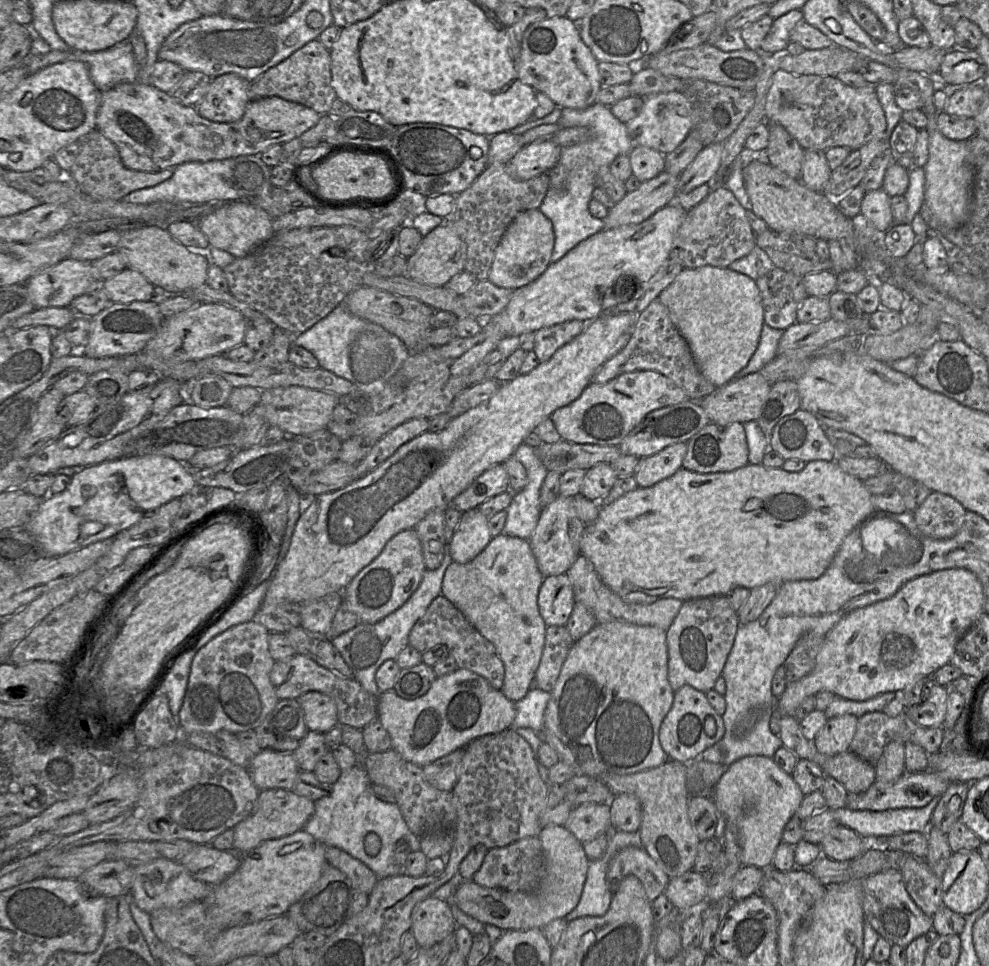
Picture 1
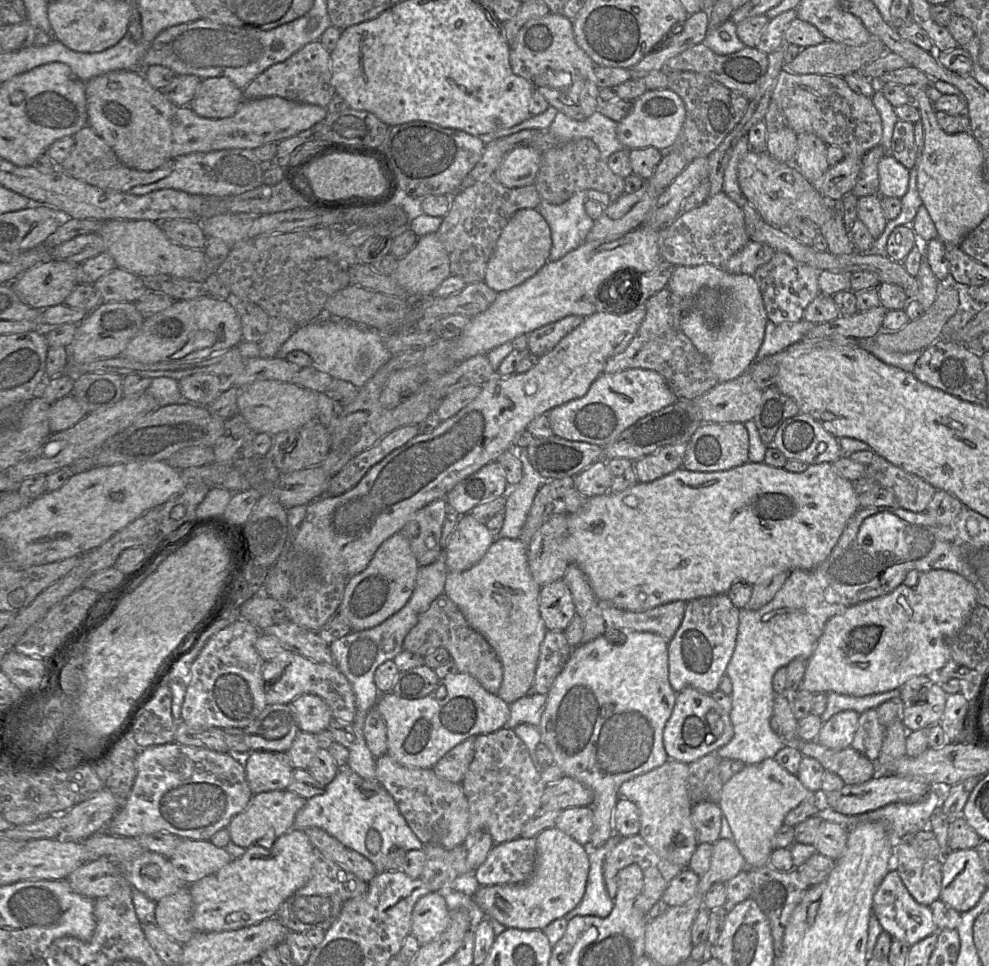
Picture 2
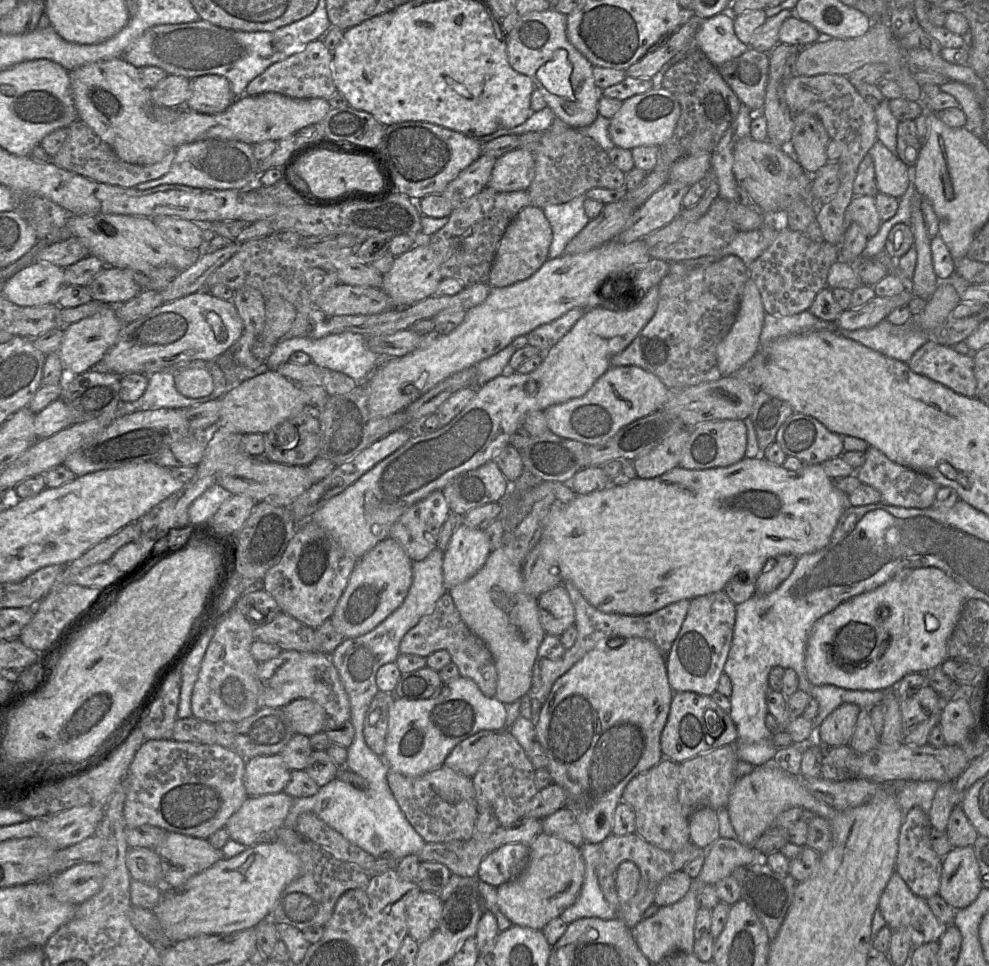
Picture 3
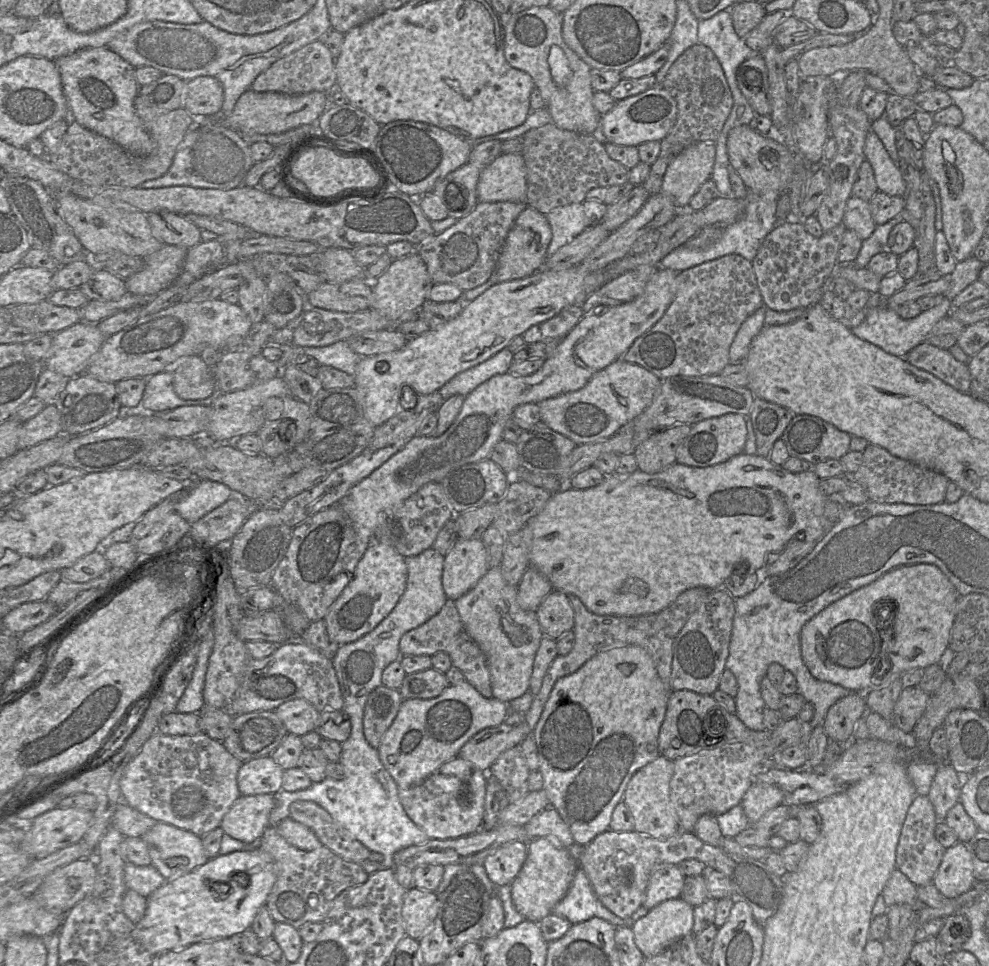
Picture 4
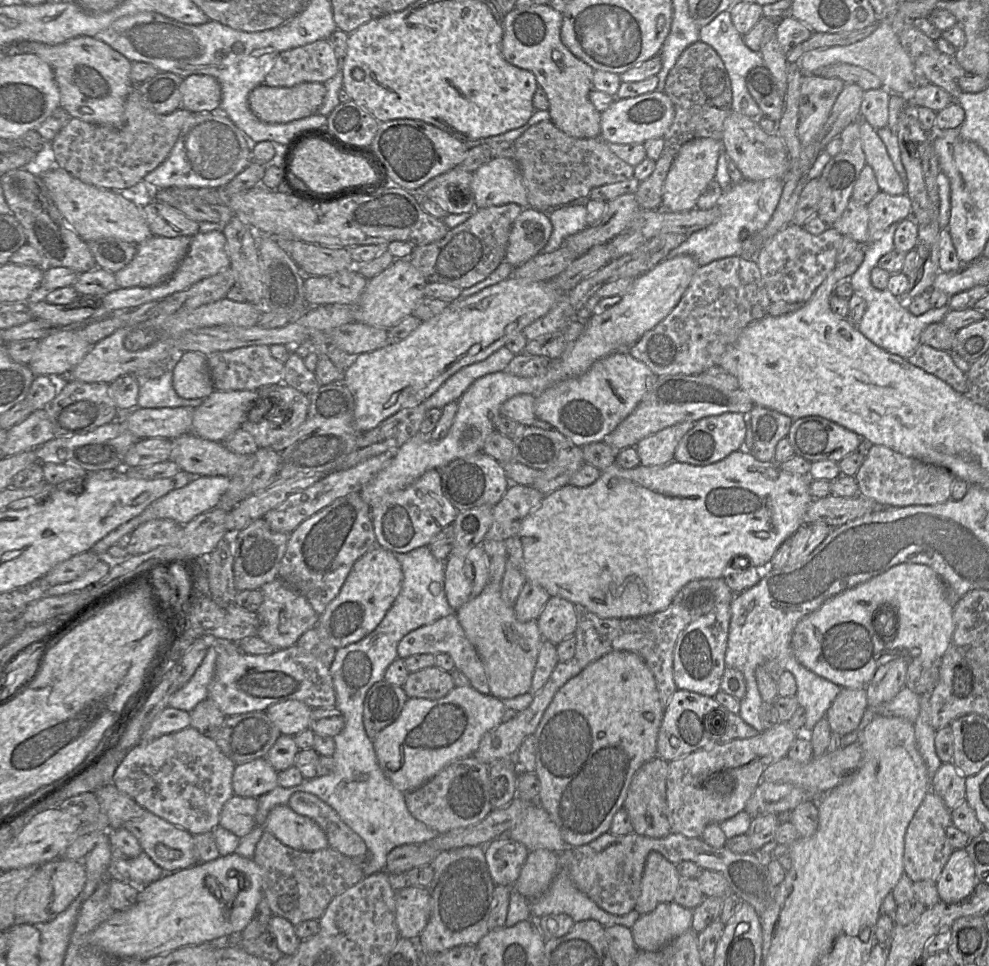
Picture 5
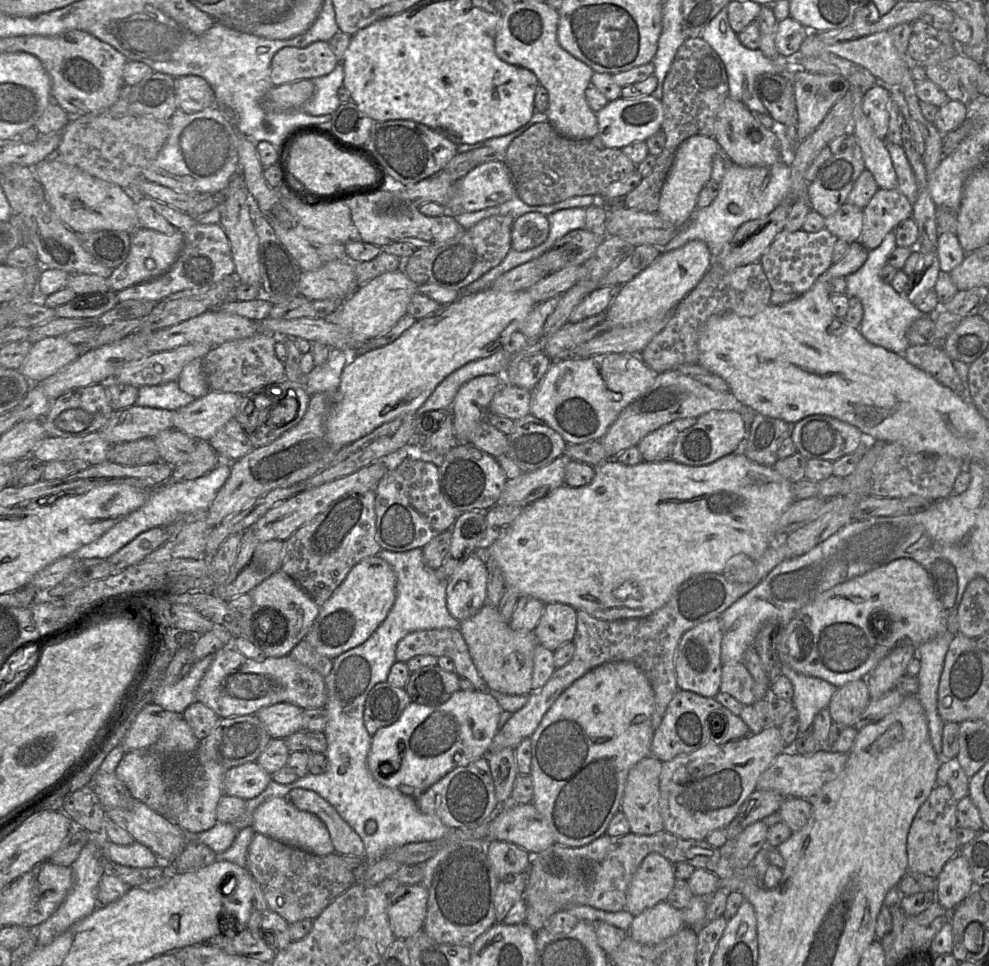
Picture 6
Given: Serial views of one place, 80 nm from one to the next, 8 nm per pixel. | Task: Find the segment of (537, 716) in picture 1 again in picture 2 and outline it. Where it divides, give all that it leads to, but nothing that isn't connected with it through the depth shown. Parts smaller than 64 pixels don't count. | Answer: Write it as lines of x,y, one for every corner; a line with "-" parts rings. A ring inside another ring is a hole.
531,690
529,695
525,695
509,705
510,717
505,727
514,729
520,724
538,727
546,707
546,702
547,695

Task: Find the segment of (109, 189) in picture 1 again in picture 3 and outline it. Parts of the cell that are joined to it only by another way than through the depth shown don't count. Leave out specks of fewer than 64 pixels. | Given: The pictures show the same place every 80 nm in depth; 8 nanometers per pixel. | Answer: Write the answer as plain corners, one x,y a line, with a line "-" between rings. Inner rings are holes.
77,120
68,127
68,137
58,152
51,157
51,161
60,168
82,175
95,182
132,188
140,183
158,179
168,173
174,161
175,153
176,149
171,150
161,161
153,165
124,162
86,124

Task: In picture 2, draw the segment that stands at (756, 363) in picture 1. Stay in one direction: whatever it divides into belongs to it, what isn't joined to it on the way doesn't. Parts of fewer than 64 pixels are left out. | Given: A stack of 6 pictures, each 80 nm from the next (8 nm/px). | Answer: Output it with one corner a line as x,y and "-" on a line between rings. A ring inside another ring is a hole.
803,318
796,322
783,322
780,324
768,320
763,342
754,362
782,352
789,346
801,341
815,325
815,323

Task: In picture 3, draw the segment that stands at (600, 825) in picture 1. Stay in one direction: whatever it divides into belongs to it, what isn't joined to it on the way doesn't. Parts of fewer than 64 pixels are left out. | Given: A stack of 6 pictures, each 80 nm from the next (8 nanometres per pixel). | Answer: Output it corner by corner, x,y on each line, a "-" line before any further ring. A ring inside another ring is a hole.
562,808
542,819
543,832
565,840
576,847
584,843
581,827
574,813

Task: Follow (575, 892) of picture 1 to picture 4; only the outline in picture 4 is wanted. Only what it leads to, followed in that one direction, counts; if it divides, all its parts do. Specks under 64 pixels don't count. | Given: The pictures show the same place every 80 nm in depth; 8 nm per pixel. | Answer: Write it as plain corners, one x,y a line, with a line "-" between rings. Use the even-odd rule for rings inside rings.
548,838
529,840
527,845
527,858
510,884
511,898
516,910
526,920
539,923
551,914
554,906
566,895
579,865
568,849
558,846

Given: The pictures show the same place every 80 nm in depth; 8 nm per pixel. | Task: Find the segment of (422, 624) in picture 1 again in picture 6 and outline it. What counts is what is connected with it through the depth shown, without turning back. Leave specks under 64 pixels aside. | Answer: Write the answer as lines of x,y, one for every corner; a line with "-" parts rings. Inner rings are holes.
458,628
418,630
408,634
398,642
396,647
397,661
406,663
409,659
417,655
448,656
453,660
455,665
454,672
457,673
459,677
469,679
477,691
487,690
486,683
479,675
469,653
467,643

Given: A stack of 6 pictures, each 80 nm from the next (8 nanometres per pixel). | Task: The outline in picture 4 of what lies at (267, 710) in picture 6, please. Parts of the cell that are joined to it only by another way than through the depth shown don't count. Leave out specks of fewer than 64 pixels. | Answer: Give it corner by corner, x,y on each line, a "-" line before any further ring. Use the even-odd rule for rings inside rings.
305,699
289,700
275,710
288,733
302,736
315,729
320,712

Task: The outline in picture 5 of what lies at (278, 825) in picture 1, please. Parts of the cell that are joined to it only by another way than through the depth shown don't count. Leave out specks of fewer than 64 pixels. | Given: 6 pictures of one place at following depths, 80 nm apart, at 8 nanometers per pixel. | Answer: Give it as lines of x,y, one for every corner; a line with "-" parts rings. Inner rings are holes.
233,795
222,807
219,826
242,838
256,826
257,810
257,798

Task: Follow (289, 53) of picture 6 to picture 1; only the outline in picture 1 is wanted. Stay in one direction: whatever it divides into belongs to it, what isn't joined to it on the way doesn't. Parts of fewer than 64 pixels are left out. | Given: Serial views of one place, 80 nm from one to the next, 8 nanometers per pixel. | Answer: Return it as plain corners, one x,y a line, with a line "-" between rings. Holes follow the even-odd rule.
312,40
288,58
264,72
250,83
250,98
279,96
305,105
320,115
329,114
336,92
331,86
331,58
329,50
318,40

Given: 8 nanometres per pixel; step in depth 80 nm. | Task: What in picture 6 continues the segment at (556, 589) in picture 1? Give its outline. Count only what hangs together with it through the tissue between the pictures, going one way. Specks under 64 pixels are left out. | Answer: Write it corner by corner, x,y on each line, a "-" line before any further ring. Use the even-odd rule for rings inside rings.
559,602
549,603
544,607
540,620
534,629
534,635
538,644
554,652
563,644
573,641
576,627
577,610
568,604

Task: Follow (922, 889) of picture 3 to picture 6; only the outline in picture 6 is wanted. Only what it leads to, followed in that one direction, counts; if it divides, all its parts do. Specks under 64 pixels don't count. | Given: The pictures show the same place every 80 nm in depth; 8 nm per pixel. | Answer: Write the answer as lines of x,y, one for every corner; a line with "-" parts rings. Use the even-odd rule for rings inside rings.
936,785
920,806
907,835
908,871
937,878
946,862
959,853
957,802
947,785

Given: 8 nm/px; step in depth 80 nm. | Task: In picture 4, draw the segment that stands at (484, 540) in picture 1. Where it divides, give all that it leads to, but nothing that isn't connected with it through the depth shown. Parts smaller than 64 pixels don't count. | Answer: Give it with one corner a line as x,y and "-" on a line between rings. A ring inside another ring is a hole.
458,538
444,557
442,583
448,599
457,600
469,592
489,570
488,554
481,539

